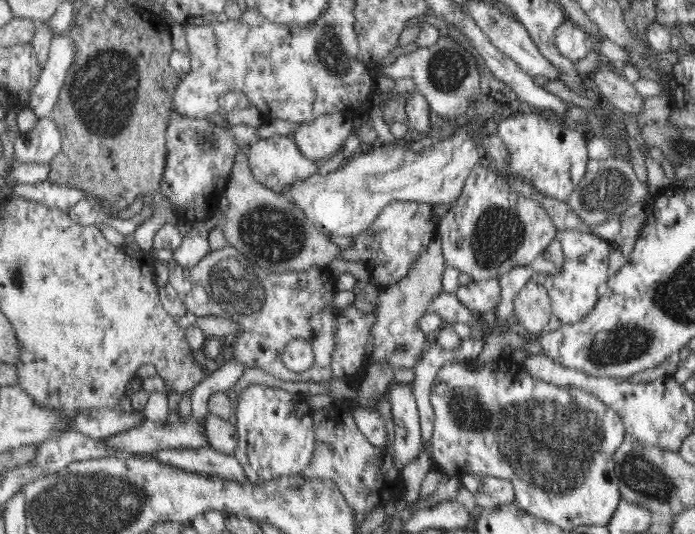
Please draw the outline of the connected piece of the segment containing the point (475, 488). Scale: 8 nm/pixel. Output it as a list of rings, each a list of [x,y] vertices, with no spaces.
[[[464,475],[462,483],[472,491],[477,505],[482,509],[515,502],[515,487],[508,479],[488,475]]]

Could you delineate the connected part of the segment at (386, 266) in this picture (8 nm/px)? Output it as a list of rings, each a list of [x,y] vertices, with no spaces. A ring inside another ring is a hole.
[[[389,203],[370,228],[360,232],[358,237],[354,237],[355,242],[352,247],[341,249],[339,259],[362,262],[370,278],[378,284],[380,289],[400,282],[410,272],[410,266],[424,251],[428,251],[438,231],[438,224],[431,220],[433,212],[429,211],[430,207],[426,204]]]

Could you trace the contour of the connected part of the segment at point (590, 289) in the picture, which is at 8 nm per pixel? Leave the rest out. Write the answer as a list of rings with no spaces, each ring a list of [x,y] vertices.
[[[557,230],[557,238],[564,251],[562,270],[554,275],[533,271],[532,281],[547,288],[551,298],[551,312],[563,324],[576,324],[595,308],[596,301],[609,279],[610,242],[582,230]]]

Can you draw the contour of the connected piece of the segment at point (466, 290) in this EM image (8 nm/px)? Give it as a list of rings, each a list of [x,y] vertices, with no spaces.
[[[498,279],[473,282],[458,288],[455,294],[469,310],[482,315],[494,312],[502,298]]]

